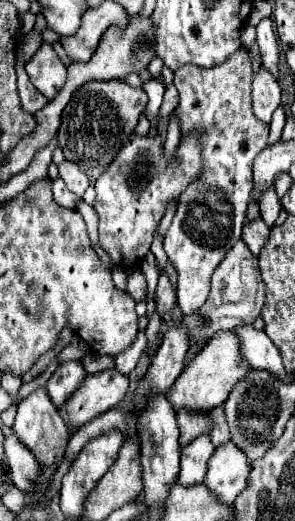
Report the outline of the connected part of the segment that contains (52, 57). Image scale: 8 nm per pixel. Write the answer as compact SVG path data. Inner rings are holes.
M42 43L42 47L36 51L36 55L26 63L26 73L32 81L32 85L48 99L52 101L56 93L62 89L66 81L66 65L60 61L60 57L54 53L52 45Z

